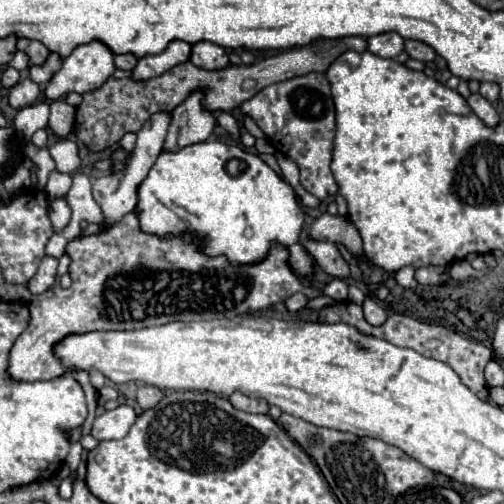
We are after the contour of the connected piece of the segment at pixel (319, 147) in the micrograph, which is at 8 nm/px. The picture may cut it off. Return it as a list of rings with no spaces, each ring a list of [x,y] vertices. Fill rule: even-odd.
[[[308,73],[284,83],[274,83],[240,105],[242,117],[250,117],[266,133],[278,153],[292,159],[300,169],[300,183],[318,199],[334,197],[338,185],[330,171],[334,143],[334,103],[324,73]]]

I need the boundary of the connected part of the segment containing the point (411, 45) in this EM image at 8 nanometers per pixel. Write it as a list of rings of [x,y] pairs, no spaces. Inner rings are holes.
[[[406,41],[404,49],[412,59],[418,59],[418,61],[424,61],[424,63],[428,63],[428,61],[432,61],[436,57],[434,49],[430,45],[422,43],[422,41]]]

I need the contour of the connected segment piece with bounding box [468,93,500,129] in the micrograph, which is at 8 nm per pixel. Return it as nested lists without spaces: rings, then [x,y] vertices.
[[[470,95],[470,99],[468,99],[468,105],[472,107],[472,111],[484,121],[484,125],[488,125],[488,127],[496,127],[496,123],[500,123],[500,117],[498,117],[498,113],[496,113],[496,109],[484,99],[484,97],[480,97],[480,95]]]

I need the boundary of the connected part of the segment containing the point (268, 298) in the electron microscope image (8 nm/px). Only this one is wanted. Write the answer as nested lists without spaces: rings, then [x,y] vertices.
[[[138,211],[124,215],[118,223],[108,227],[108,231],[72,239],[66,247],[66,253],[72,257],[68,269],[72,275],[72,285],[68,289],[50,287],[48,291],[34,295],[30,299],[30,325],[10,349],[8,371],[16,381],[46,381],[70,371],[68,367],[64,367],[64,363],[60,363],[60,359],[54,353],[56,343],[60,343],[60,339],[66,339],[68,335],[82,335],[88,331],[130,331],[140,327],[166,325],[172,321],[232,319],[282,303],[304,289],[300,277],[294,273],[290,265],[290,251],[284,245],[272,245],[268,255],[260,263],[232,265],[224,255],[206,255],[194,243],[194,235],[190,233],[158,237],[140,231]]]

